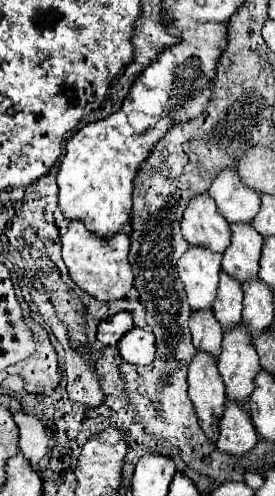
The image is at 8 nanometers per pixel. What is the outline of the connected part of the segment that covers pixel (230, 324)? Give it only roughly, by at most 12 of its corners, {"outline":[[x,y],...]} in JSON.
{"outline":[[220,272],[214,316],[222,332],[240,324],[242,286]]}

